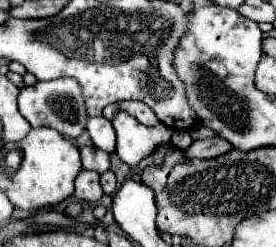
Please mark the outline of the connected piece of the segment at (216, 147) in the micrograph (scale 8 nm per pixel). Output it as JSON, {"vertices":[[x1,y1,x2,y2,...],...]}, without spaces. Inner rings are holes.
{"vertices":[[211,137,211,139,201,139,201,141,193,141,191,147,185,151,185,155,189,157,197,157,197,159,211,159,211,157,219,157,227,151,231,151,231,143,227,143,221,137]]}

